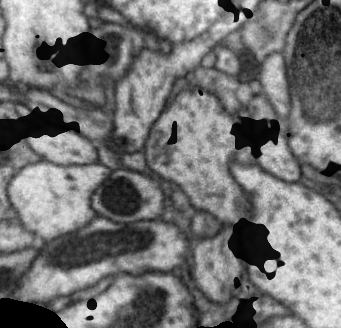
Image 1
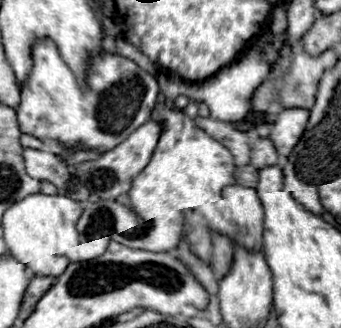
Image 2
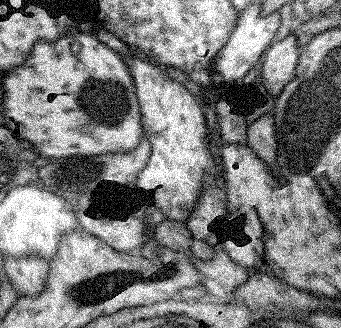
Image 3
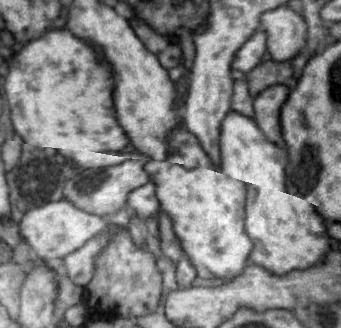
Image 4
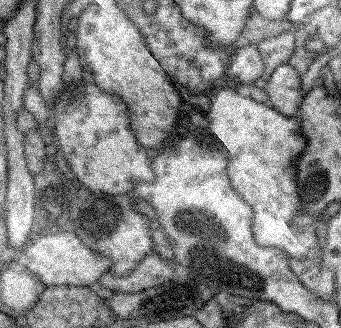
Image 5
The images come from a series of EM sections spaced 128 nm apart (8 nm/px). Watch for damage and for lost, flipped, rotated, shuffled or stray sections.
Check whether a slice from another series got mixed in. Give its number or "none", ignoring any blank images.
none

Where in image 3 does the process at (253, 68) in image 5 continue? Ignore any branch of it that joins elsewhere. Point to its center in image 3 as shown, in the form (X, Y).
(252, 36)

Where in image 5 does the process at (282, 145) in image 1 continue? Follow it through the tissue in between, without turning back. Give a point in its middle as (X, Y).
(284, 90)

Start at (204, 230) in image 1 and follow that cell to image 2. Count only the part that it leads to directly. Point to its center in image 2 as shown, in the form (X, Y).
(223, 254)

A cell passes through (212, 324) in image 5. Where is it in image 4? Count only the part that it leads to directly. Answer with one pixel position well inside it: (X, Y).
(186, 274)

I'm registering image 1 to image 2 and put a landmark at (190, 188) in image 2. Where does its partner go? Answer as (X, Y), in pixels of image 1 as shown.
(196, 154)

